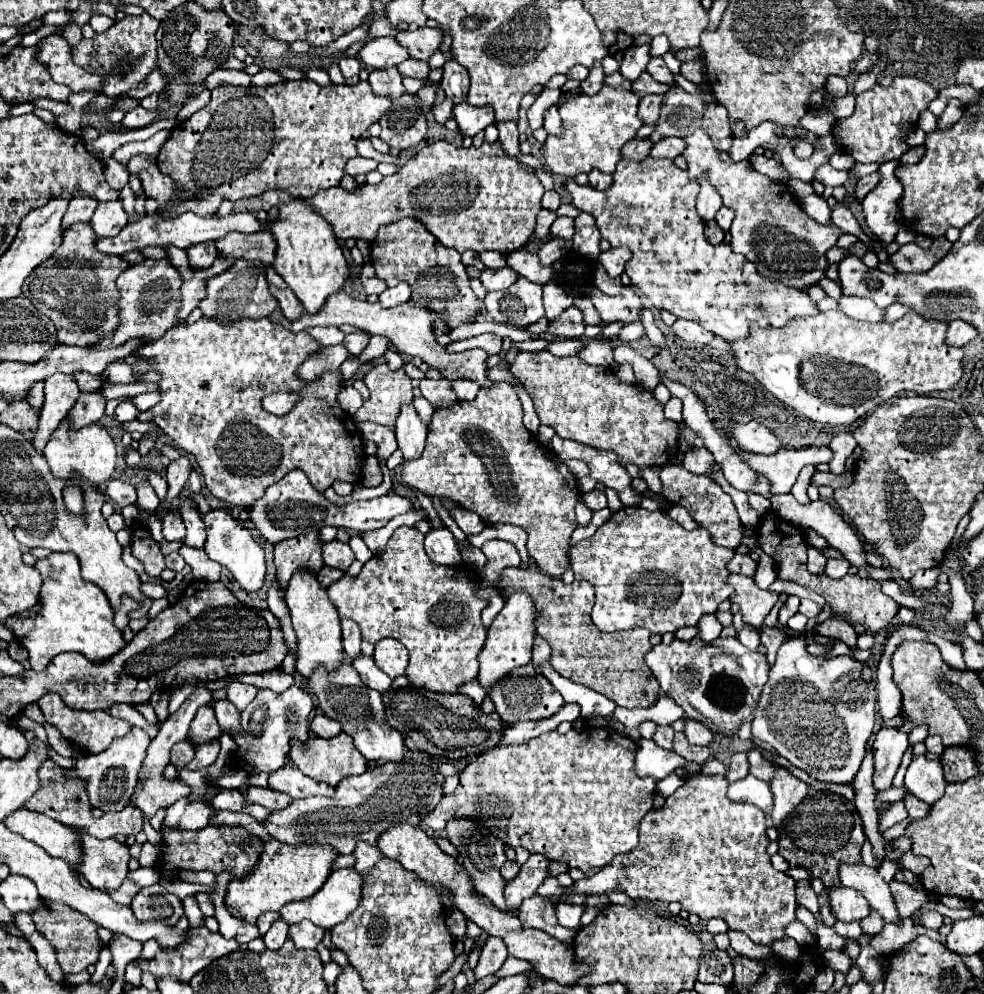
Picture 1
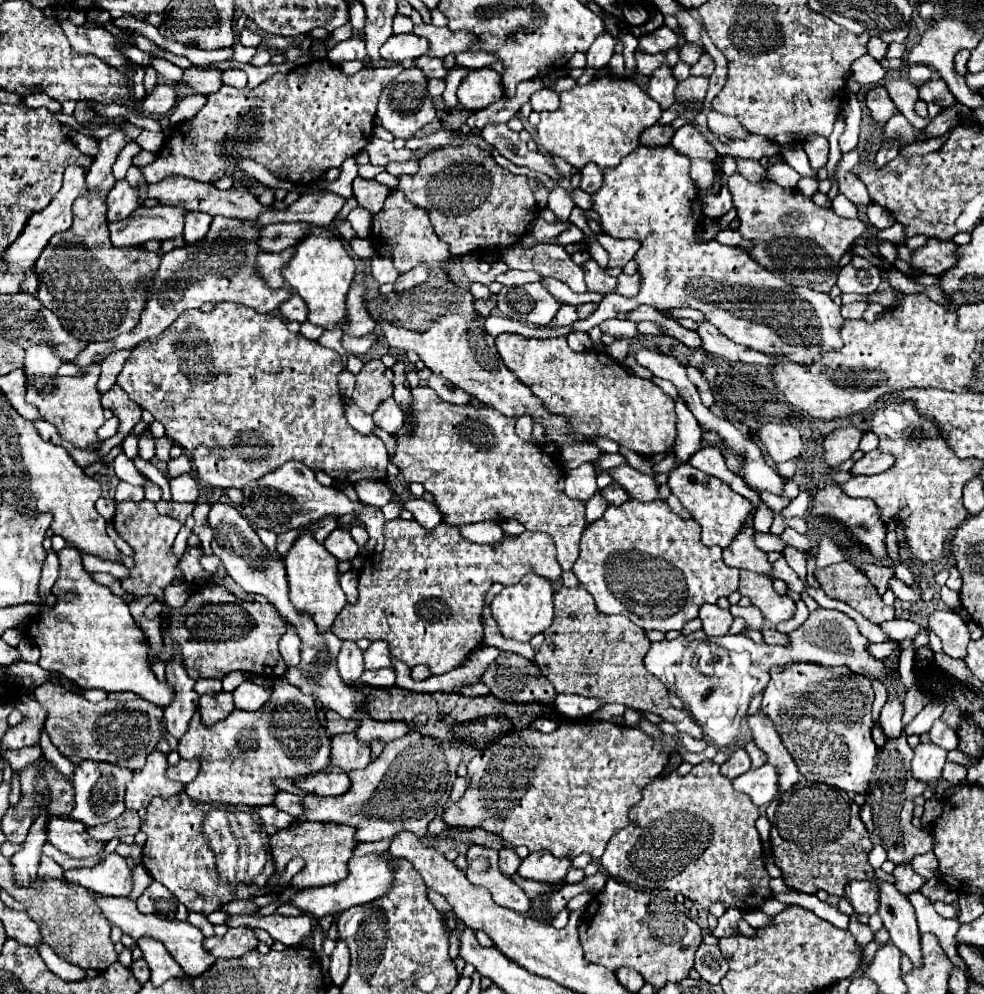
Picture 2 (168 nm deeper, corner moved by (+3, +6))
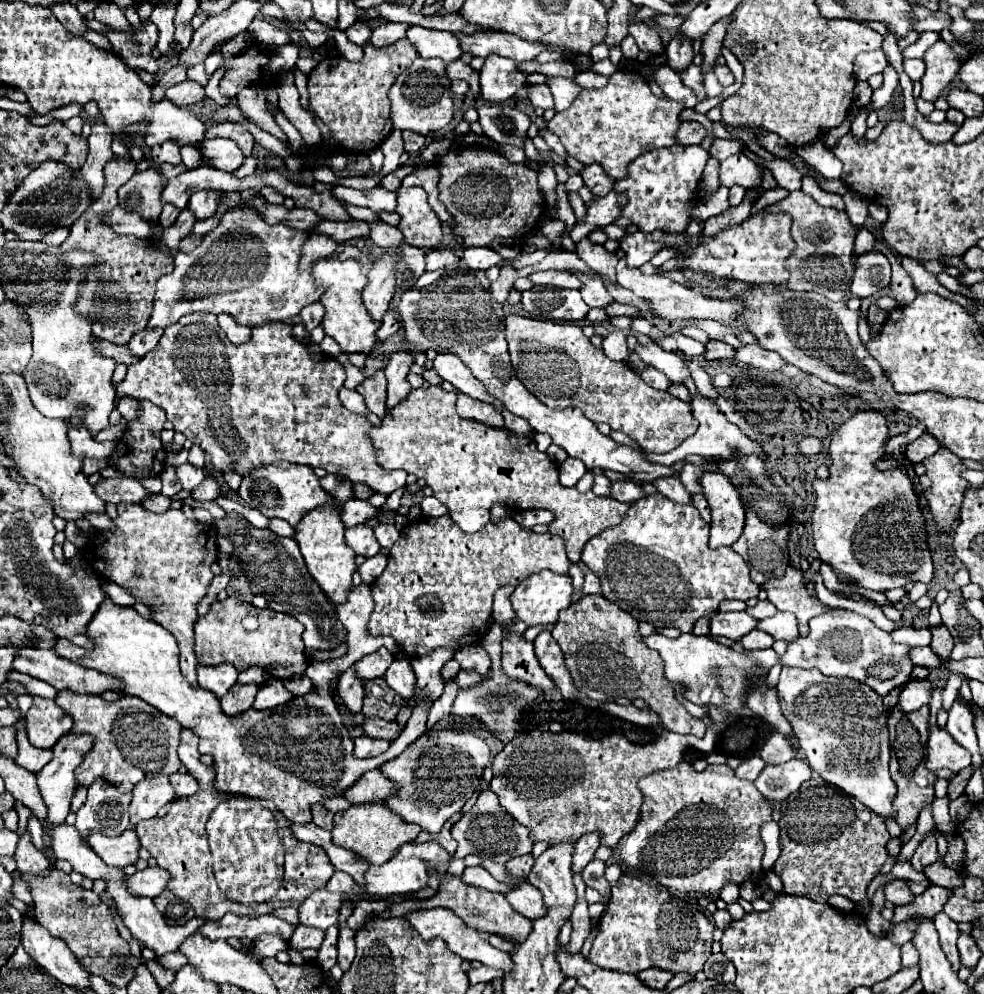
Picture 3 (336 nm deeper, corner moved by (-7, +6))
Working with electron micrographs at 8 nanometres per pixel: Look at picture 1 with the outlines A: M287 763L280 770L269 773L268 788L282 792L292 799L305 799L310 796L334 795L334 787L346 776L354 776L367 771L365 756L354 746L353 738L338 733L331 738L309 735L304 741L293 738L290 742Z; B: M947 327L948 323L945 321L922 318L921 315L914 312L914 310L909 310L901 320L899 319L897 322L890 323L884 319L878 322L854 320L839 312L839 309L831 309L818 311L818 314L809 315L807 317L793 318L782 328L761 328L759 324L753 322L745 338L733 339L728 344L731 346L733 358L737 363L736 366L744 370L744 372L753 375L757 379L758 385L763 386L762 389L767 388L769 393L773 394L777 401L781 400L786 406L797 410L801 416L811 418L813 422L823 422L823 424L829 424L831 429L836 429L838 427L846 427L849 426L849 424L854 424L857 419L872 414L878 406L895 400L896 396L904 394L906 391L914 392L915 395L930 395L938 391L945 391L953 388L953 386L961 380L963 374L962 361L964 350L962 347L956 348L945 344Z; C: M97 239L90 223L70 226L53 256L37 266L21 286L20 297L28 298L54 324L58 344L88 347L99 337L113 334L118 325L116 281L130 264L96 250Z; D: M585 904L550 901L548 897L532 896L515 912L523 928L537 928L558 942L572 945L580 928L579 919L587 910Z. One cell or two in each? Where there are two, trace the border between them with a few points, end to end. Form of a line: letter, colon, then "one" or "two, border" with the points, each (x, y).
A: two, border (287, 762), (296, 765), (310, 777), (324, 781), (333, 787)
B: one
C: one
D: two, border (556, 903), (553, 906), (556, 919), (565, 927), (576, 930)

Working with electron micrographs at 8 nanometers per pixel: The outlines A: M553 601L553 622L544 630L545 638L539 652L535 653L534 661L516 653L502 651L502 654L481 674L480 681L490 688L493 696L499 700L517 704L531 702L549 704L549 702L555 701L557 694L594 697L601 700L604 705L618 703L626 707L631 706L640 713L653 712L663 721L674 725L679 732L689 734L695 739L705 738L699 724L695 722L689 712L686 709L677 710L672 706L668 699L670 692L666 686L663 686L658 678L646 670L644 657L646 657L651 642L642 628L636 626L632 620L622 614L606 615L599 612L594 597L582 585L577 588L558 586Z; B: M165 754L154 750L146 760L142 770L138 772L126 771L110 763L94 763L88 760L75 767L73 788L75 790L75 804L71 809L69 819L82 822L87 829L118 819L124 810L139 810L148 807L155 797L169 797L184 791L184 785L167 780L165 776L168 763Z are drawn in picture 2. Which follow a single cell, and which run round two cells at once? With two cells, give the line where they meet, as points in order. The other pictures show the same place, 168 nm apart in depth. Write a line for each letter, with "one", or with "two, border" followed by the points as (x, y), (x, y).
A: two, border (534, 660), (539, 671), (557, 693)
B: two, border (133, 773), (124, 791), (124, 806), (126, 808)

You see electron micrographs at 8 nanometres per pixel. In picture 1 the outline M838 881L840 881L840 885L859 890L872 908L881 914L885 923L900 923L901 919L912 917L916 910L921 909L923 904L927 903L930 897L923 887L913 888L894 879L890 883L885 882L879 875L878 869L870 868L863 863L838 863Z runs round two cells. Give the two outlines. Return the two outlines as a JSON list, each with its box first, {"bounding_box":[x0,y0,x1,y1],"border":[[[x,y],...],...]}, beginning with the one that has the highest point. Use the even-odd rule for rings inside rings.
[{"bounding_box":[838,863,900,923],"border":[[[838,863],[840,885],[859,890],[869,904],[881,914],[885,923],[900,923],[888,882],[879,875],[878,869],[863,863]]]},{"bounding_box":[888,879,930,919],"border":[[[893,879],[888,886],[890,886],[893,901],[901,919],[912,917],[916,910],[921,909],[923,904],[927,903],[930,897],[923,887],[913,888],[904,882],[898,882],[898,880]]]}]

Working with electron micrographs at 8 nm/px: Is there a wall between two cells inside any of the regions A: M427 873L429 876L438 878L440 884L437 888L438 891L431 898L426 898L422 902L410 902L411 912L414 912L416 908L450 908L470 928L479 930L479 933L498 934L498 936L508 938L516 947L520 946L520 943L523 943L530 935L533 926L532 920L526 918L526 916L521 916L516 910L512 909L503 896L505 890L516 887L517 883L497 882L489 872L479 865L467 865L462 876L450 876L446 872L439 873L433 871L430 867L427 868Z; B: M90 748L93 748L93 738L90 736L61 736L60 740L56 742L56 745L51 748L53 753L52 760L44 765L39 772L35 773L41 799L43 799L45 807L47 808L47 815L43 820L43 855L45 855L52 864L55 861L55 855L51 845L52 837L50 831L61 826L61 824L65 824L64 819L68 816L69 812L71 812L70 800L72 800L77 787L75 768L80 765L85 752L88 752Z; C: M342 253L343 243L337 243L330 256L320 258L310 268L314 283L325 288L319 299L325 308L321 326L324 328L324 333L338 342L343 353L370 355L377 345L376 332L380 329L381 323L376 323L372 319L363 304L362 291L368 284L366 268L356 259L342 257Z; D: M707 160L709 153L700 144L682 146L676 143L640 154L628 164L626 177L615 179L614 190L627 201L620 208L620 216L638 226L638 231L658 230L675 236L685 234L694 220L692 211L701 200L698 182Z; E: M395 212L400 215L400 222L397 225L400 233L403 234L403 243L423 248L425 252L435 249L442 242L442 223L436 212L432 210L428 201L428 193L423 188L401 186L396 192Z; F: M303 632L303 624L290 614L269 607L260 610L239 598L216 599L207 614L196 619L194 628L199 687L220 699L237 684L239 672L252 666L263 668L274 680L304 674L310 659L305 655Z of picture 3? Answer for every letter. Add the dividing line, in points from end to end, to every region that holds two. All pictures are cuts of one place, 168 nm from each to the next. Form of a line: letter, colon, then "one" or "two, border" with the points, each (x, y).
A: two, border (461, 876), (465, 882), (471, 885), (478, 885), (488, 890), (502, 893)
B: one
C: one
D: one
E: one
F: two, border (199, 663), (214, 665), (227, 662), (238, 672)

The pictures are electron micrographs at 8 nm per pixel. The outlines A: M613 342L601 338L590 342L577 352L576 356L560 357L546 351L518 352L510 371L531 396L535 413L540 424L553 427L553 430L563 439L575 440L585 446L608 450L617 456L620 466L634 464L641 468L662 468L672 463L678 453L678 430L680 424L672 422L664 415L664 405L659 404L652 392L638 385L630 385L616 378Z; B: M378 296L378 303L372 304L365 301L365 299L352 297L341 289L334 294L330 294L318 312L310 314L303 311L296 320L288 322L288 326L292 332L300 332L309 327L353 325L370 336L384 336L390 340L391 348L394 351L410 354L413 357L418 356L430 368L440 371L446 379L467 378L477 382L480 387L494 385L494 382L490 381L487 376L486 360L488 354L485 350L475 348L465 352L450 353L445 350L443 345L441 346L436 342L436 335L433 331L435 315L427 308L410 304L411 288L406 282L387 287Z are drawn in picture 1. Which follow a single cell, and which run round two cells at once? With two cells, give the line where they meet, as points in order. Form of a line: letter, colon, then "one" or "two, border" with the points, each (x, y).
A: two, border (575, 357), (586, 363), (601, 365), (614, 370)
B: two, border (378, 302), (382, 307), (409, 303)

